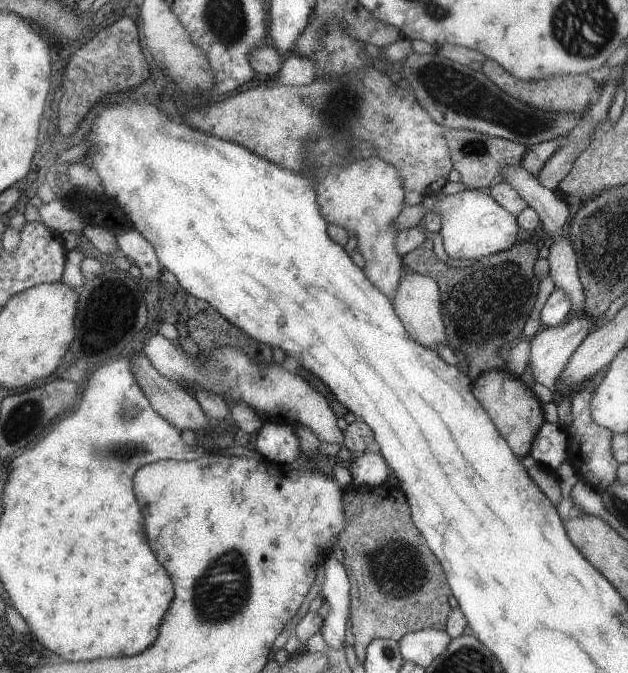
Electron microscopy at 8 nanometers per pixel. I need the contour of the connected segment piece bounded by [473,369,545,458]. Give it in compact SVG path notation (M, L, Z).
M491 369L484 371L473 382L473 393L482 406L489 412L498 432L507 440L510 448L519 456L526 457L530 454L537 436L537 432L545 424L542 406L532 394L532 390L525 382L520 382L516 376L504 370Z

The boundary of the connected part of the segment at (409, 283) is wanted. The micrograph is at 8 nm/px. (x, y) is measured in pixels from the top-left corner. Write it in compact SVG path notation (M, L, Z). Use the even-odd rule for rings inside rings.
M412 270L403 271L401 282L392 301L402 324L414 340L425 347L434 347L434 344L444 340L446 332L442 324L443 314L440 314L440 290L438 290L438 284L432 278L428 278L428 275L415 273Z

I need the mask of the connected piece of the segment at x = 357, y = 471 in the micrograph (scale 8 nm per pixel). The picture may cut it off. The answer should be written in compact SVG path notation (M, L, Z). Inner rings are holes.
M373 447L348 463L348 469L352 475L353 485L356 487L378 486L388 478L388 463L378 449Z

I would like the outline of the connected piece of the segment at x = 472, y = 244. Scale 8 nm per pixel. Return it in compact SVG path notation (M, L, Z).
M466 189L453 195L428 195L422 204L428 211L434 209L441 218L440 234L446 254L454 260L480 260L497 252L507 251L516 242L520 230L513 213L508 212L493 197L478 189Z

